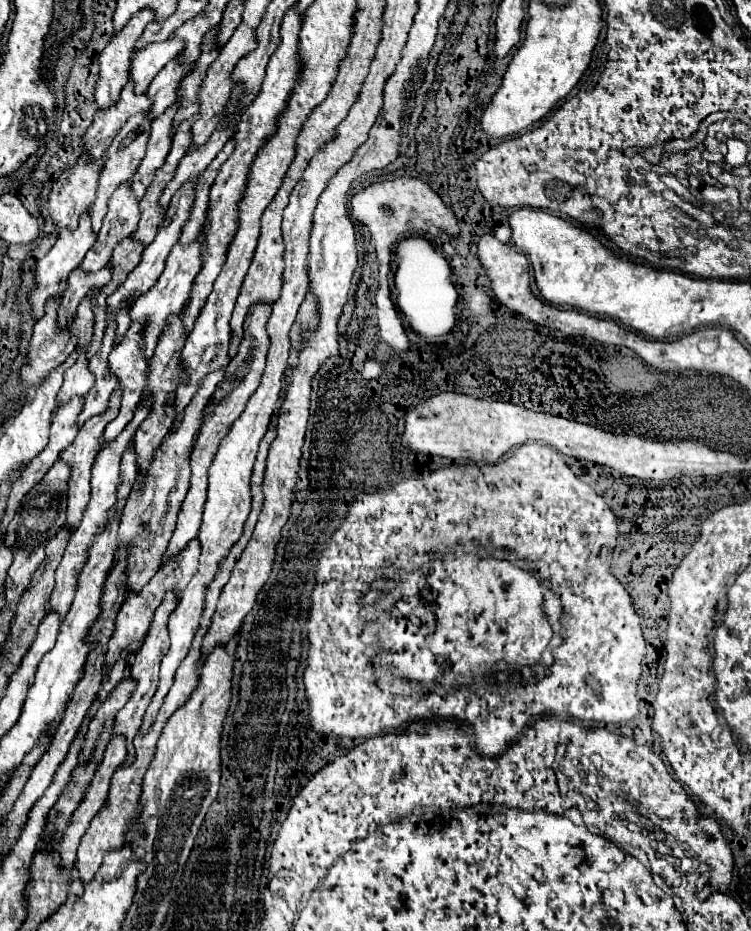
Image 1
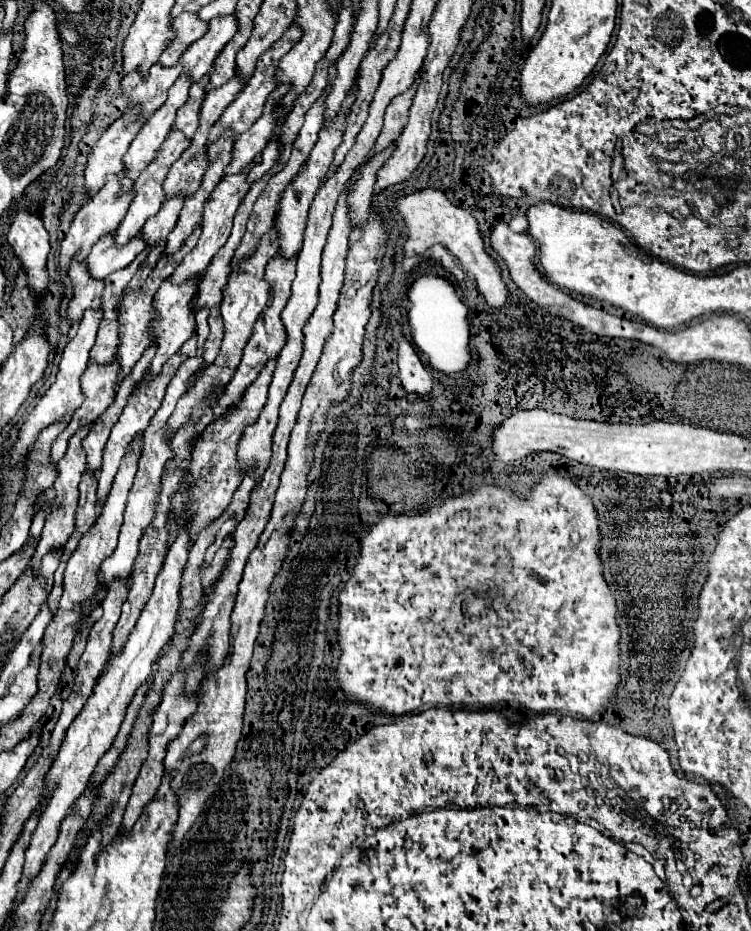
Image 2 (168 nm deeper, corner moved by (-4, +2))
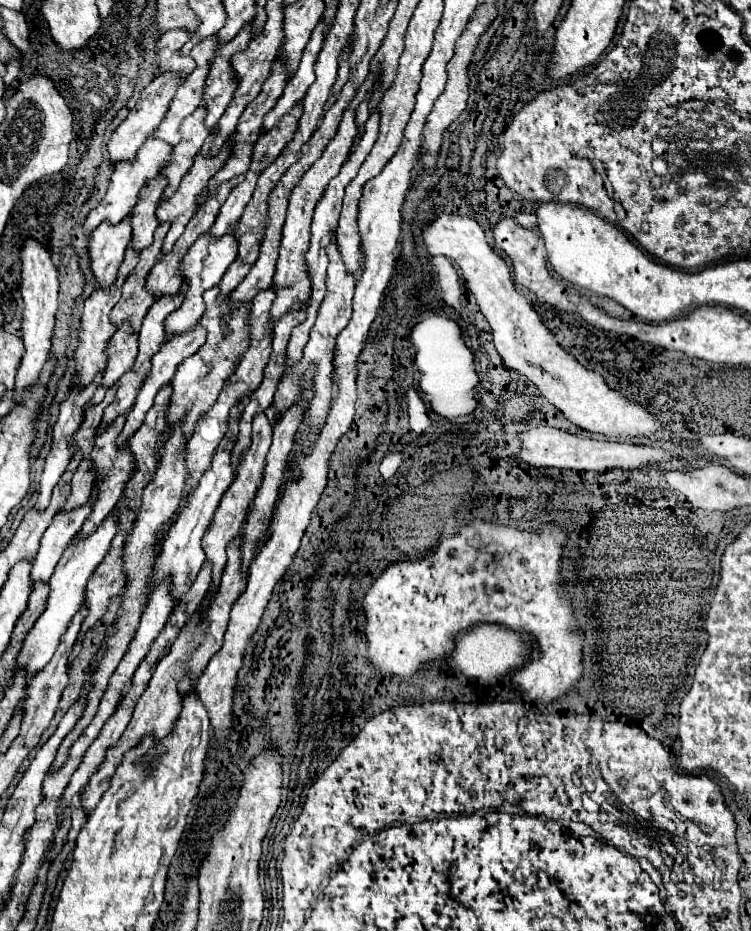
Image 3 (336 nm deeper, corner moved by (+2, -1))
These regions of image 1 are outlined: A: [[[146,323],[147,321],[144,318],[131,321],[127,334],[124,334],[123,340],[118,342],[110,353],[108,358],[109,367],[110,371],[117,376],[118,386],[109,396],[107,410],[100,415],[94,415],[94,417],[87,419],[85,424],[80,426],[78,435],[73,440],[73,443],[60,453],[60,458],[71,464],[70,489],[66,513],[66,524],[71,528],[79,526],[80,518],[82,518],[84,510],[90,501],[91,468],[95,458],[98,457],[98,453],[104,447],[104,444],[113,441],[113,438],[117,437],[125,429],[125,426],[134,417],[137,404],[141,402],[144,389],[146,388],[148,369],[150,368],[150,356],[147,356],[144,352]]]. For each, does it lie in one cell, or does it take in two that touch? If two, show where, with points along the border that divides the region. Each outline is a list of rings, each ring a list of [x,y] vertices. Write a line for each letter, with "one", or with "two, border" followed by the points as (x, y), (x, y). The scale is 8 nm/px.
A: two, border (118, 386), (121, 385), (123, 387), (121, 404), (116, 416), (103, 431), (105, 443)

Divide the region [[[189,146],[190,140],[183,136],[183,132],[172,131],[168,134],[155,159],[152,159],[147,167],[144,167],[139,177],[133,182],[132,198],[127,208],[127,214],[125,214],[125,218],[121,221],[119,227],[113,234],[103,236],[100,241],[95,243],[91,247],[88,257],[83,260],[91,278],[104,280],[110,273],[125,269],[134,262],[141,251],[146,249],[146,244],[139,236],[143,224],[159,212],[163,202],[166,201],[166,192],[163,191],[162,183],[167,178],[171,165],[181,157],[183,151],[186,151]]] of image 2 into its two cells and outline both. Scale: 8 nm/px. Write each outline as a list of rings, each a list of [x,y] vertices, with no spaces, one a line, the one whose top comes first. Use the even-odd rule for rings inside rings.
[[[170,132],[166,141],[164,141],[161,148],[159,148],[159,152],[155,159],[152,159],[147,167],[144,167],[143,171],[140,172],[139,177],[137,177],[132,184],[132,198],[129,203],[129,207],[127,208],[127,214],[125,214],[125,218],[112,234],[116,247],[123,247],[124,245],[127,245],[130,239],[134,239],[134,237],[140,234],[143,224],[159,212],[163,202],[166,201],[166,192],[163,191],[162,183],[165,178],[167,178],[171,165],[173,165],[173,163],[181,157],[183,151],[186,151],[189,146],[190,140],[187,139],[186,136],[183,136],[183,132]]]
[[[108,234],[91,247],[88,257],[83,261],[91,278],[104,280],[110,273],[130,266],[145,249],[146,244],[139,235],[130,239],[127,245],[116,247],[113,235]]]

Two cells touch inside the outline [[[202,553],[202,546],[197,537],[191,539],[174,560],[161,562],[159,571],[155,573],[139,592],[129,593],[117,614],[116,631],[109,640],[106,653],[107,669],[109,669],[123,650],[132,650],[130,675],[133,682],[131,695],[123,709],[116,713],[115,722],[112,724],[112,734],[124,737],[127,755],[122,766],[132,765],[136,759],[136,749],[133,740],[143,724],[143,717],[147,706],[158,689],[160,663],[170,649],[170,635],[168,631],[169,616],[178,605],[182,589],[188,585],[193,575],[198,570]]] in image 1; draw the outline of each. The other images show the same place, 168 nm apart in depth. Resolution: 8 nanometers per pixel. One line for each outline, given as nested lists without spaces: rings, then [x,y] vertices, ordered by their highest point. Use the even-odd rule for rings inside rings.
[[[198,538],[191,539],[189,544],[185,545],[183,550],[177,555],[177,558],[161,562],[159,571],[155,573],[154,577],[139,592],[132,592],[127,595],[126,600],[121,606],[121,610],[117,614],[116,631],[111,640],[109,640],[108,651],[106,653],[107,669],[113,666],[123,650],[127,648],[132,650],[131,657],[139,652],[140,646],[144,641],[144,635],[149,631],[152,617],[154,617],[157,607],[162,603],[168,591],[175,591],[176,596],[180,597],[182,589],[188,585],[198,570],[201,553],[202,546]]]
[[[168,591],[166,593],[162,603],[157,607],[154,617],[152,617],[151,626],[148,633],[144,635],[144,641],[140,646],[139,652],[131,657],[129,666],[133,682],[132,692],[123,709],[120,709],[116,713],[115,722],[112,724],[112,734],[124,737],[124,742],[126,742],[127,755],[122,763],[124,767],[134,764],[136,759],[136,749],[133,746],[133,740],[136,733],[140,730],[141,724],[143,724],[143,717],[145,716],[147,706],[151,704],[151,700],[158,689],[160,663],[170,649],[169,616],[177,607],[178,600],[179,597],[176,596],[175,591]]]

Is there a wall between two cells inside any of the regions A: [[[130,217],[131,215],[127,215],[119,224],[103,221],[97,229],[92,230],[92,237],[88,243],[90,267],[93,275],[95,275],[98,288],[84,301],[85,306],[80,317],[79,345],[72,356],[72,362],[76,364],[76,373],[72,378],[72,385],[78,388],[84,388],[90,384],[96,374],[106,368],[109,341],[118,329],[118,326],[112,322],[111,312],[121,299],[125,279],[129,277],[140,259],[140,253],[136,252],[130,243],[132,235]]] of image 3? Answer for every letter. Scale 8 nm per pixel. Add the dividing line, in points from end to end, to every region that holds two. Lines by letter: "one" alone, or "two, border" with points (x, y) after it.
A: two, border (130, 244), (124, 250), (123, 258), (114, 280), (104, 288), (98, 287)

